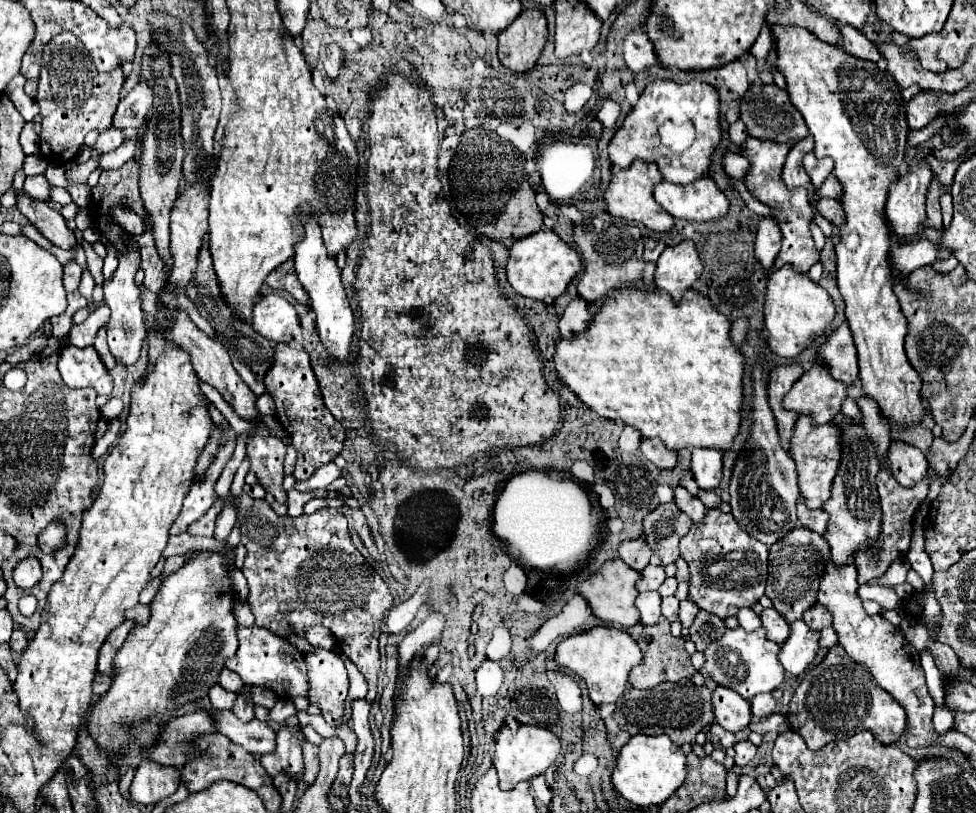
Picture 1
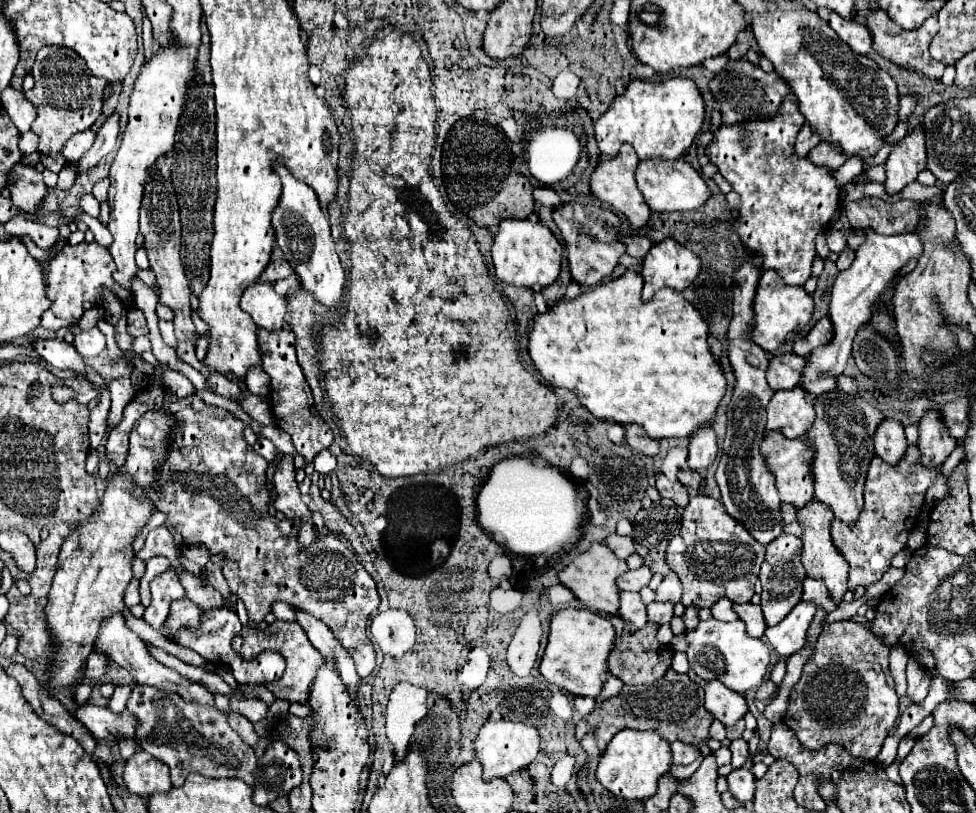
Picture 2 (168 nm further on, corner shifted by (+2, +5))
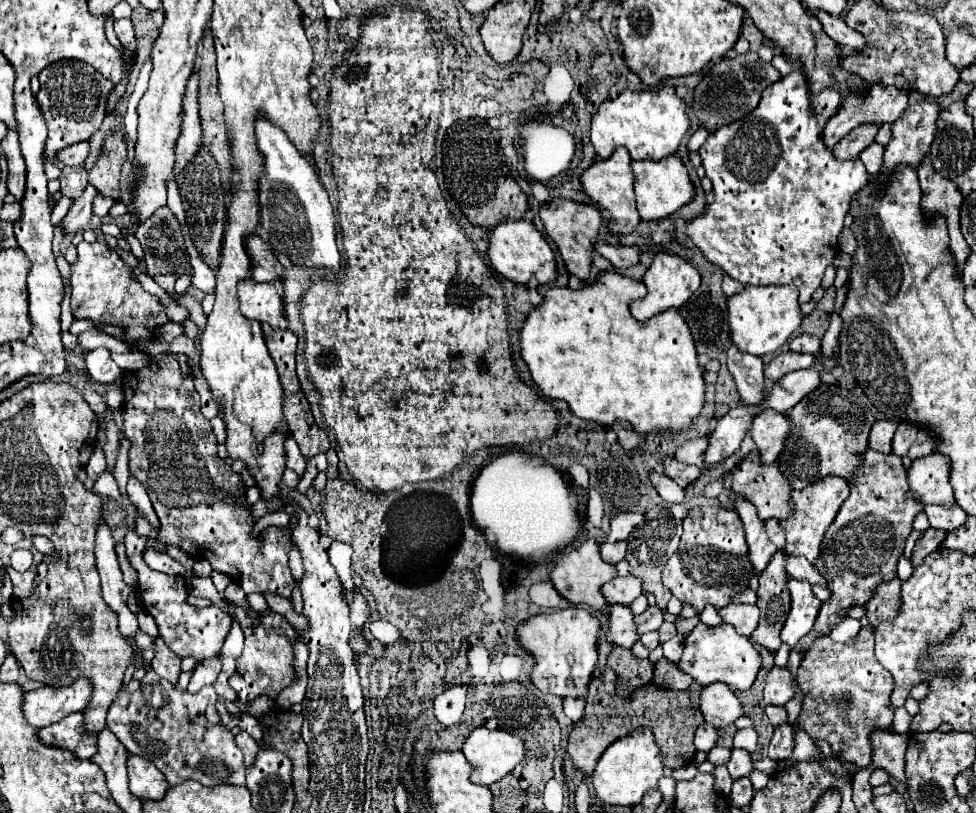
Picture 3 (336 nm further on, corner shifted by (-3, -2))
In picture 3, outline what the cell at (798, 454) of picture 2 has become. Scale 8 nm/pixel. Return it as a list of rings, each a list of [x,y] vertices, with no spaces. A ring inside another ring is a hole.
[[[759,451],[747,455],[733,471],[733,491],[735,493],[741,493],[743,497],[749,497],[749,501],[753,501],[753,505],[757,505],[757,515],[767,521],[771,517],[775,519],[785,519],[785,517],[791,517],[793,515],[793,487],[789,481],[785,481],[787,477],[781,473],[779,465],[773,463],[773,465],[763,465],[761,463],[761,457],[759,457]]]

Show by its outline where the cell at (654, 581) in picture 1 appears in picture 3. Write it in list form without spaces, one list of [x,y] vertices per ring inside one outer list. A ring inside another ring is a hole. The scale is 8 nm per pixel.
[[[627,575],[627,577],[615,577],[613,581],[605,583],[601,587],[601,593],[605,595],[605,599],[613,605],[613,603],[621,603],[621,605],[629,605],[633,603],[641,593],[643,593],[643,581],[635,575]]]

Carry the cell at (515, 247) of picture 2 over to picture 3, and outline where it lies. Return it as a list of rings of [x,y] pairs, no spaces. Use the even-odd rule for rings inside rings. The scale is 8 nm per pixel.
[[[521,219],[521,221],[505,221],[497,225],[491,231],[491,241],[489,241],[489,261],[491,267],[501,273],[505,279],[519,283],[519,285],[529,285],[529,281],[535,281],[537,285],[547,285],[557,279],[557,261],[555,253],[545,241],[545,237],[535,229],[533,223]]]

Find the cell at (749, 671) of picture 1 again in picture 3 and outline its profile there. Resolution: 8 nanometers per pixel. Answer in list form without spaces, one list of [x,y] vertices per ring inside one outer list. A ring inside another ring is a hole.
[[[699,623],[687,637],[685,637],[685,649],[683,659],[679,661],[683,673],[691,675],[699,685],[709,685],[715,681],[727,683],[733,691],[747,691],[757,679],[757,673],[761,669],[761,655],[757,653],[755,645],[741,637],[733,625],[721,623],[719,627],[709,627],[705,623]]]

